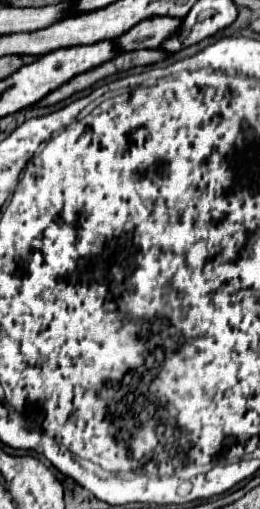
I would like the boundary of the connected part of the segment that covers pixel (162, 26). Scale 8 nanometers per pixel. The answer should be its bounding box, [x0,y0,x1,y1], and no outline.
[117,16,183,50]

